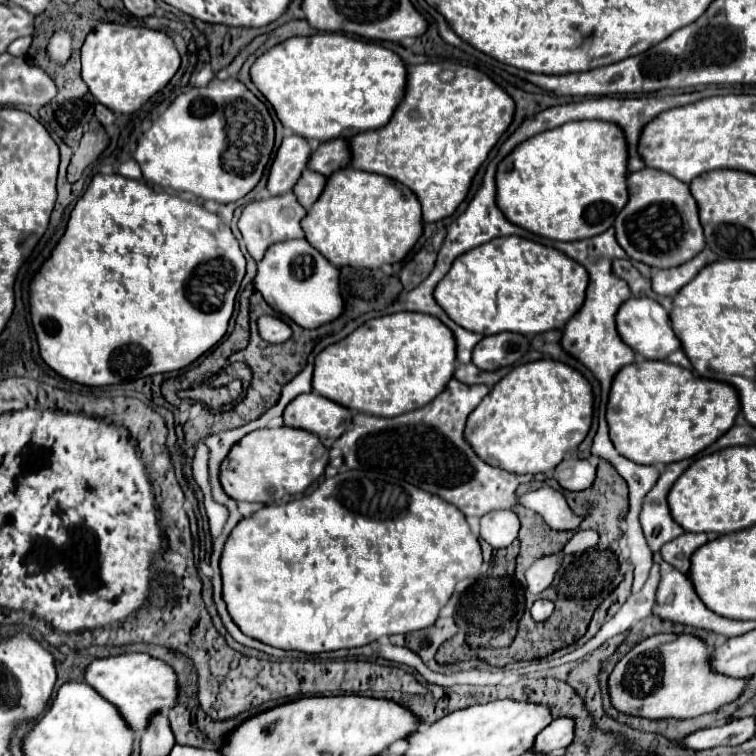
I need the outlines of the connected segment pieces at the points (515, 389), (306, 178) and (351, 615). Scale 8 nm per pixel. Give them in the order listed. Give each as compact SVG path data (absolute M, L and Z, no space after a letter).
M537 360L513 368L471 412L465 438L491 466L515 472L551 472L567 452L577 450L591 428L593 388L575 368L557 360Z
M307 168L307 170L301 174L299 182L295 184L293 192L297 194L299 202L301 202L305 208L311 208L313 202L321 196L321 192L323 192L323 188L325 188L325 182L327 182L325 176L321 176L321 174L317 174L317 172L313 172L313 170Z
M343 470L337 476L323 480L313 494L301 500L292 500L281 506L263 506L253 516L243 518L233 528L225 544L223 558L221 558L221 576L223 576L223 598L227 602L227 610L235 620L235 624L243 630L243 634L257 638L265 644L271 644L275 648L317 654L317 652L329 652L341 648L359 648L379 640L381 636L407 634L435 624L441 608L449 602L453 594L455 584L471 576L473 572L477 572L481 564L483 564L483 556L481 556L479 540L471 532L463 512L457 510L453 504L405 480L395 480L391 476L383 476L373 470Z

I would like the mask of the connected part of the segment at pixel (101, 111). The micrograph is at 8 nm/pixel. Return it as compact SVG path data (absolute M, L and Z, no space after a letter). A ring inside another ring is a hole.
M95 104L95 118L97 118L103 126L111 126L111 124L115 122L115 114L113 114L109 108L105 108L103 104Z

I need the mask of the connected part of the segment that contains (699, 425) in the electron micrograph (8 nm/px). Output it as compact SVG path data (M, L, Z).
M643 360L613 378L607 422L617 452L637 464L671 464L693 458L721 438L739 414L737 390L727 382L701 378L667 360Z

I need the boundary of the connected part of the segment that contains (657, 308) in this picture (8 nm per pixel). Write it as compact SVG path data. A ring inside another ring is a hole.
M629 298L617 312L617 330L623 342L645 358L667 358L681 348L681 342L671 328L669 312L651 298Z

